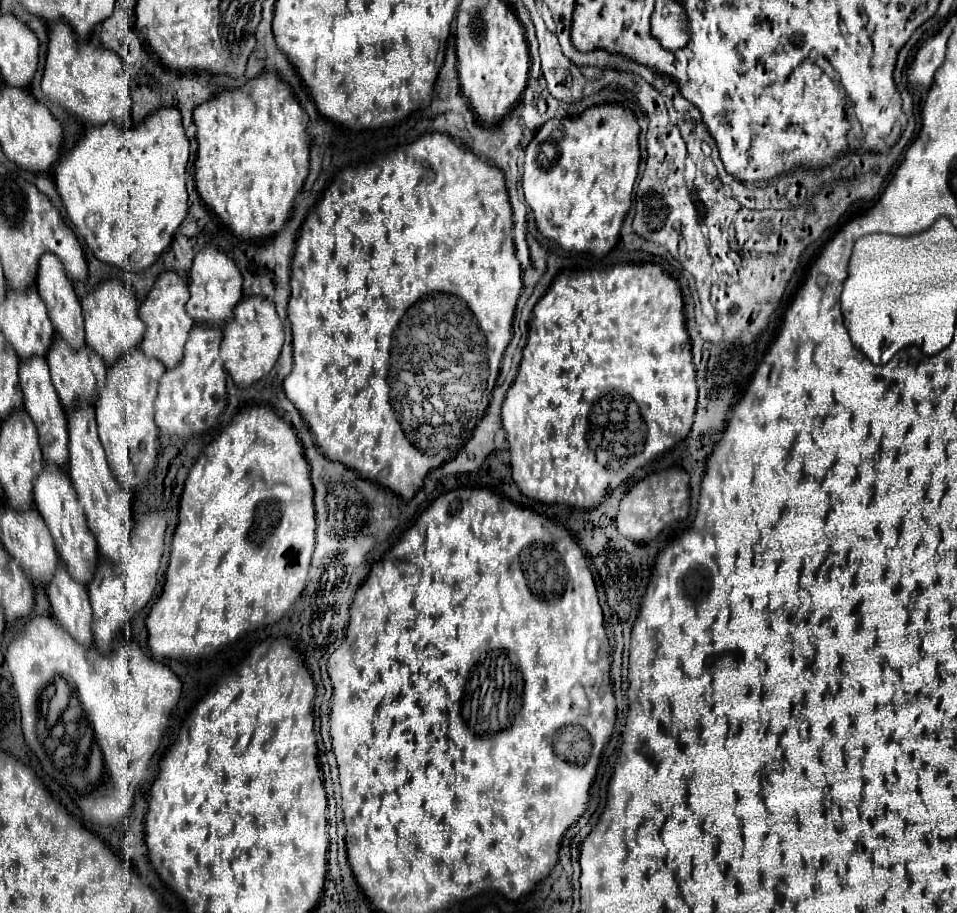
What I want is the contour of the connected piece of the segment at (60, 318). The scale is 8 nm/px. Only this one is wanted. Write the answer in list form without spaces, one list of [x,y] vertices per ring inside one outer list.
[[[45,253],[45,255],[39,259],[37,289],[39,289],[41,299],[43,299],[45,305],[47,305],[47,313],[49,313],[49,317],[51,317],[51,323],[53,323],[55,331],[57,331],[73,349],[79,349],[81,345],[85,345],[85,341],[83,341],[81,303],[79,303],[79,297],[75,295],[75,289],[73,289],[71,279],[67,277],[67,273],[65,273],[65,269],[63,269],[61,265],[63,265],[63,263],[59,261],[59,257],[55,257],[53,253]]]

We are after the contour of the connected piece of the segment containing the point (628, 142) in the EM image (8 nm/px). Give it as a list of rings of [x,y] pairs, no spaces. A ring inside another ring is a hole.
[[[601,103],[565,119],[551,119],[537,129],[525,149],[523,191],[525,201],[535,213],[537,229],[543,237],[557,241],[563,249],[585,251],[597,257],[607,255],[619,239],[621,225],[631,209],[633,185],[641,165],[637,117],[619,103]]]

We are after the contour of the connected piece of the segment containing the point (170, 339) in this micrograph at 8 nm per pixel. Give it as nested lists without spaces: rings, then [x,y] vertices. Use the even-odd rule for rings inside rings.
[[[165,271],[157,277],[151,291],[147,293],[147,299],[139,307],[139,317],[147,325],[141,349],[147,357],[159,359],[165,367],[175,367],[183,357],[183,345],[187,341],[187,333],[193,327],[193,319],[185,311],[185,303],[189,299],[187,291],[187,279],[183,279],[177,271]]]

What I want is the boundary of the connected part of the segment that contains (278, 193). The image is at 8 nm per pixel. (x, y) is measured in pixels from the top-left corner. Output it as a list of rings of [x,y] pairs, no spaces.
[[[263,73],[263,77],[253,77],[249,79],[243,87],[237,89],[225,89],[219,95],[211,97],[209,101],[201,103],[195,111],[193,111],[193,121],[195,121],[195,139],[197,139],[197,159],[195,159],[195,187],[201,195],[201,199],[205,201],[205,205],[241,239],[265,239],[277,233],[277,229],[281,229],[287,221],[287,217],[291,215],[293,203],[295,203],[295,195],[301,191],[303,181],[309,173],[309,143],[311,139],[307,137],[307,113],[303,113],[303,107],[299,105],[299,101],[295,101],[295,95],[291,93],[291,89],[287,89],[285,81],[279,81],[279,77],[275,77],[275,73]]]

